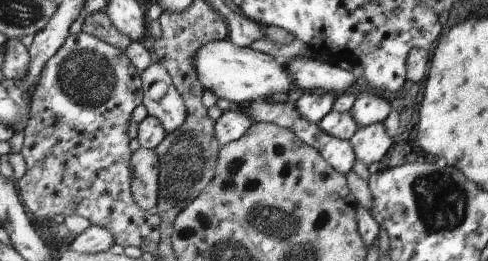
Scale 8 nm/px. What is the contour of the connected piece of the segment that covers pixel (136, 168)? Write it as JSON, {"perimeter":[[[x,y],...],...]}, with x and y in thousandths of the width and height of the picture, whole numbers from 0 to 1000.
{"perimeter":[[[285,563],[268,605],[268,724],[279,778],[311,812],[324,770],[326,602],[318,571]]]}

